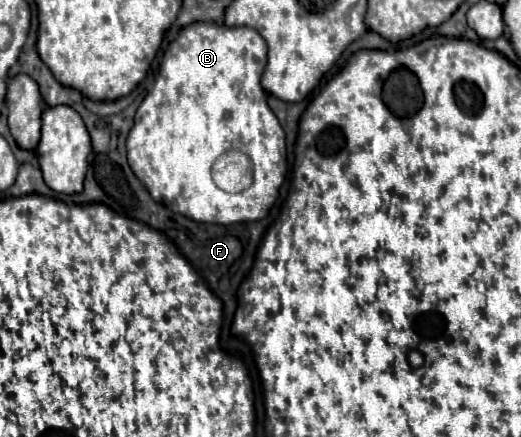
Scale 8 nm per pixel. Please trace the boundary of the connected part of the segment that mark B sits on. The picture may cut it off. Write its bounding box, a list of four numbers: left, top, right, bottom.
[127,22,285,224]

